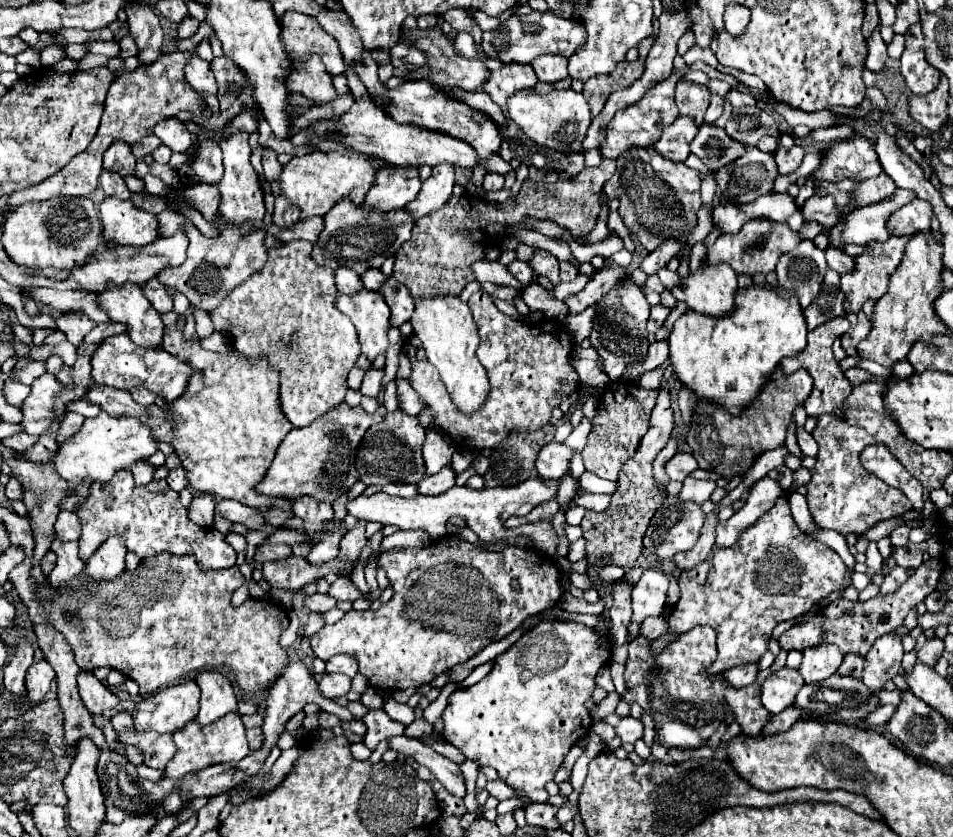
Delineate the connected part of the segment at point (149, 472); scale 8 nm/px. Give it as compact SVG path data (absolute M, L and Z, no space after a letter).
M145 460L135 462L135 466L131 466L131 470L133 470L133 476L135 476L137 484L149 484L155 476L155 468L151 464L147 464Z

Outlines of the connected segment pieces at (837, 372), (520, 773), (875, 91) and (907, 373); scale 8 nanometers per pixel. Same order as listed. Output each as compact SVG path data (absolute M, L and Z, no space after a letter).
M841 316L841 318L835 318L835 320L827 322L827 324L823 324L823 326L819 326L819 328L815 328L815 330L809 332L809 336L807 336L807 348L805 348L805 352L799 354L797 360L793 360L793 366L795 366L793 370L805 368L805 370L811 374L813 382L815 382L811 396L809 396L809 398L805 400L805 404L803 404L807 416L811 416L811 418L819 418L819 416L823 416L823 414L841 416L841 414L843 414L843 404L845 404L847 396L851 394L851 382L845 378L845 374L843 374L843 370L839 368L837 360L833 358L833 350L831 350L833 340L835 340L837 336L845 334L845 328L849 328L849 320L843 318L843 316Z
M543 620L543 622L535 624L529 632L525 632L507 652L503 652L501 656L495 658L495 666L493 666L493 670L491 670L489 676L485 676L481 682L469 686L469 688L461 688L461 690L457 690L457 692L453 692L449 696L449 704L447 704L445 712L443 712L443 724L445 724L443 738L445 738L445 742L457 746L469 760L477 762L479 766L491 766L491 768L495 768L499 772L499 778L503 782L507 782L509 786L513 786L515 790L525 792L527 798L529 798L529 802L533 802L533 804L535 802L547 802L549 800L549 794L545 790L545 784L555 778L555 774L557 774L557 770L559 770L565 754L569 752L569 748L573 744L577 744L583 738L583 734L587 734L591 730L593 718L591 718L591 712L585 708L585 702L591 698L597 670L601 668L601 664L607 664L609 660L611 660L611 644L609 644L609 640L605 636L601 638L593 628L589 628L585 624L577 624L577 622L545 622Z
M867 87L866 97L875 103L882 111L887 107L887 100L877 87Z
M904 360L893 366L892 373L895 378L906 379L914 374L914 369L907 360Z

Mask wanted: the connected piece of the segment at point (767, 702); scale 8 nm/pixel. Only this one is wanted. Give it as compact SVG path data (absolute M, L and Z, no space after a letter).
M783 668L773 672L761 686L761 702L771 714L779 714L795 704L795 696L803 684L805 682L797 670Z

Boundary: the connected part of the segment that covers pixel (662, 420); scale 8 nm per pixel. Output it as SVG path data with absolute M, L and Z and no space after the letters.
M671 368L665 370L663 376L663 386L659 390L657 396L657 406L651 412L651 420L649 420L649 430L643 436L639 448L635 450L635 454L623 464L619 478L617 478L617 490L611 496L611 504L609 508L605 508L603 512L595 512L595 510L587 510L581 528L583 528L583 538L587 540L587 576L591 578L591 582L597 586L597 590L601 592L603 602L607 604L605 612L599 614L599 618L609 622L609 608L613 606L613 584L605 582L599 572L605 564L599 564L603 556L611 556L615 566L623 566L623 568L631 568L637 558L641 556L641 548L643 548L643 536L645 530L651 522L651 516L655 514L655 510L663 504L663 500L667 498L667 490L659 488L657 480L653 478L653 460L655 456L665 448L665 444L671 438L671 430L673 430L673 410L669 404L669 390L667 390L667 380L671 376Z

